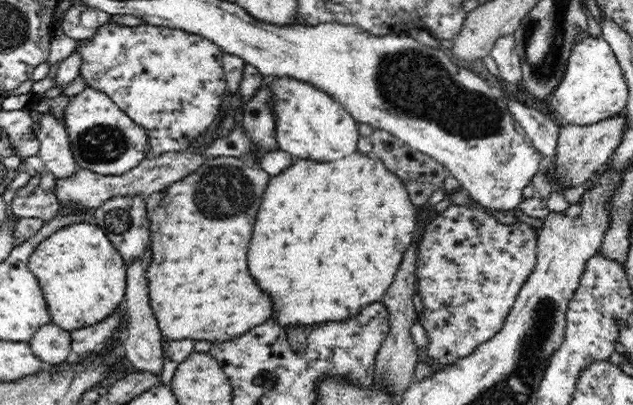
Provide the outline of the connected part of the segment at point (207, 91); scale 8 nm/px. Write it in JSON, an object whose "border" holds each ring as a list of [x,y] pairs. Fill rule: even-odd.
{"border":[[[109,16],[107,22],[99,26],[91,38],[78,41],[75,51],[82,58],[79,74],[84,79],[85,86],[108,94],[129,118],[145,128],[149,137],[146,156],[189,150],[192,142],[208,129],[219,114],[224,92],[227,91],[221,62],[224,50],[208,38],[165,26],[119,25],[111,22]]]}

